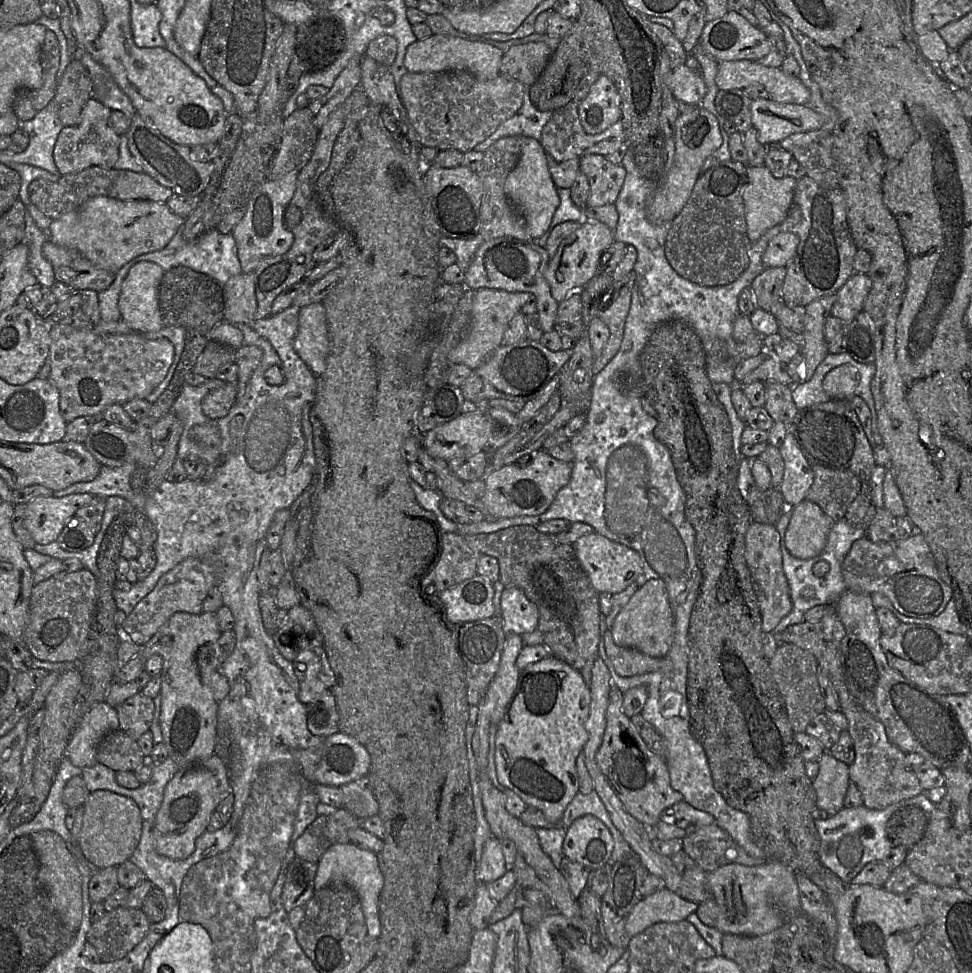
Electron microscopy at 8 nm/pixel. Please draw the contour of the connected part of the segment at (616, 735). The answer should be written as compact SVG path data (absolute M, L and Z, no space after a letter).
M612 686L607 707L607 724L602 744L596 753L597 764L611 787L623 803L625 809L646 827L653 828L661 819L662 813L669 807L684 801L680 792L675 791L670 784L670 774L665 759L653 753L646 745L636 728L622 711L623 693Z

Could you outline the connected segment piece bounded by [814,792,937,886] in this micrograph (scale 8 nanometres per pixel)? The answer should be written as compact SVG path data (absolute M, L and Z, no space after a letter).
M923 792L884 809L870 809L861 805L856 808L843 808L827 819L815 820L815 827L820 837L819 858L821 863L848 886L868 863L881 862L895 847L887 837L886 822L898 809L911 805L922 808L927 814L931 814L937 808L937 805L930 801Z

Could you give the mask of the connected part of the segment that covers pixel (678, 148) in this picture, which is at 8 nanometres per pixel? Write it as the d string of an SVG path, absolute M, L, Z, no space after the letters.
M701 105L684 107L675 121L673 135L675 156L670 170L659 180L659 185L647 205L647 219L654 225L672 222L688 201L694 185L701 175L706 158L722 144L717 118Z

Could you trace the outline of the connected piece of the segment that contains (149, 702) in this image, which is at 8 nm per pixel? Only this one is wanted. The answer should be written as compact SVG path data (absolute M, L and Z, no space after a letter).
M141 692L128 698L116 707L120 729L133 740L150 730L154 718L155 704L153 699Z

